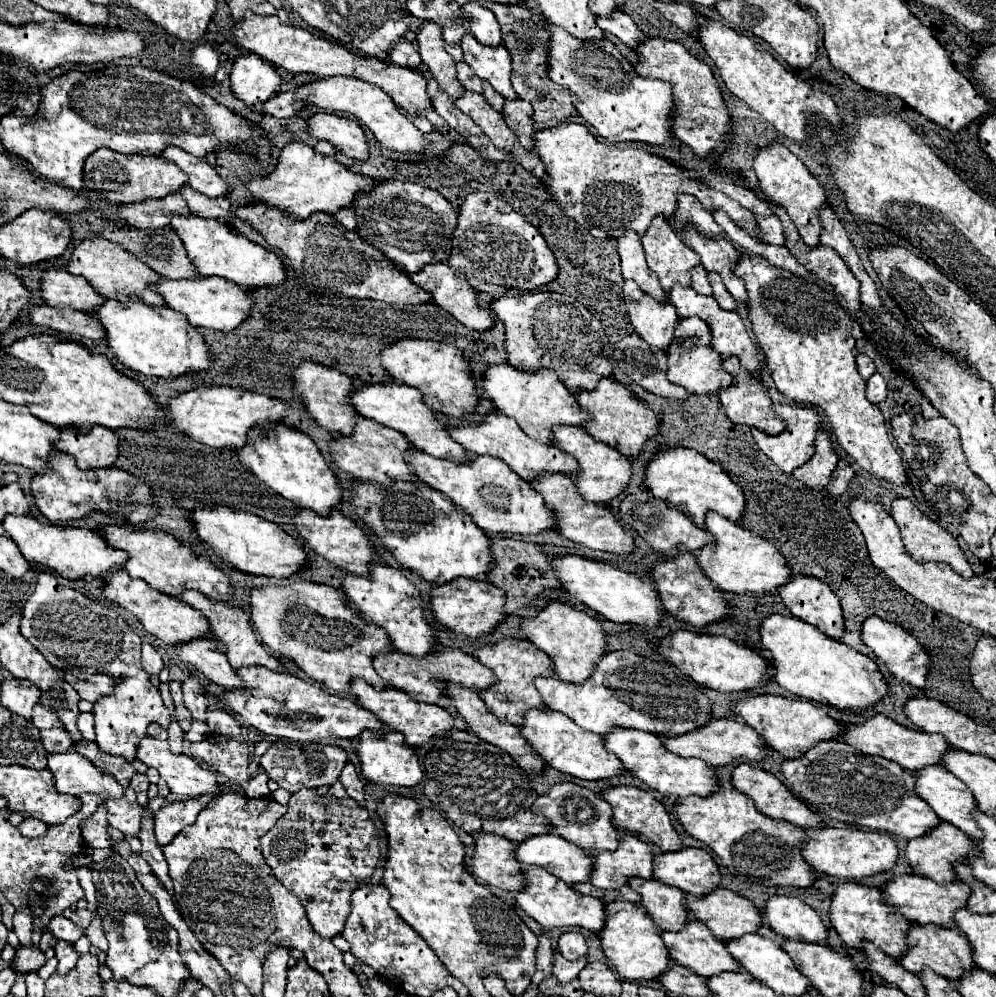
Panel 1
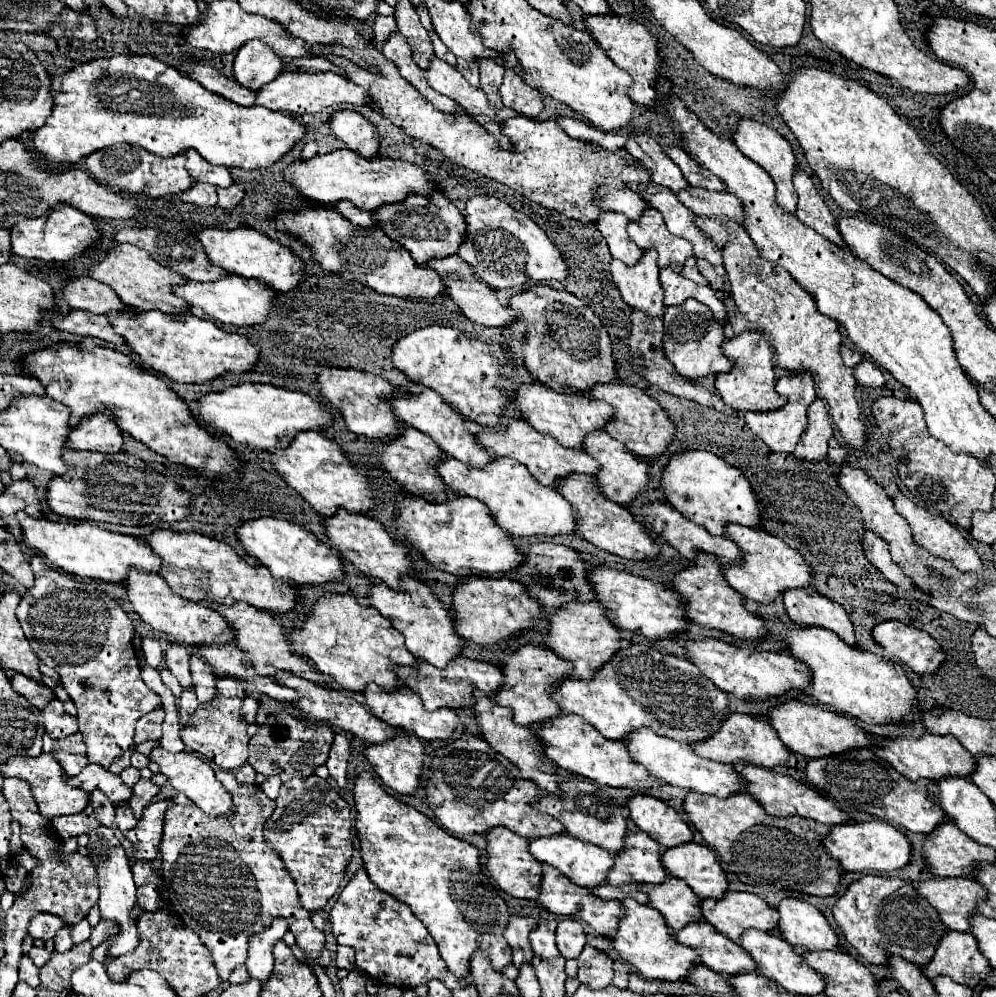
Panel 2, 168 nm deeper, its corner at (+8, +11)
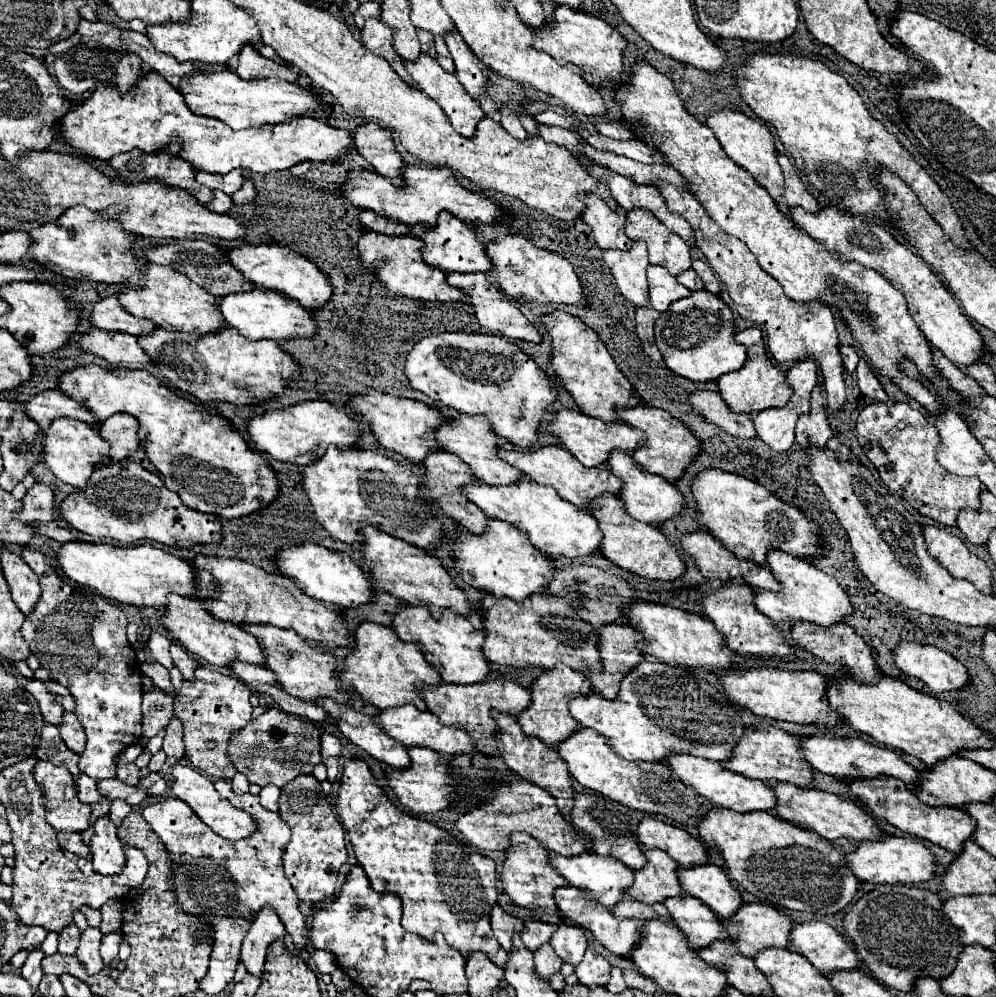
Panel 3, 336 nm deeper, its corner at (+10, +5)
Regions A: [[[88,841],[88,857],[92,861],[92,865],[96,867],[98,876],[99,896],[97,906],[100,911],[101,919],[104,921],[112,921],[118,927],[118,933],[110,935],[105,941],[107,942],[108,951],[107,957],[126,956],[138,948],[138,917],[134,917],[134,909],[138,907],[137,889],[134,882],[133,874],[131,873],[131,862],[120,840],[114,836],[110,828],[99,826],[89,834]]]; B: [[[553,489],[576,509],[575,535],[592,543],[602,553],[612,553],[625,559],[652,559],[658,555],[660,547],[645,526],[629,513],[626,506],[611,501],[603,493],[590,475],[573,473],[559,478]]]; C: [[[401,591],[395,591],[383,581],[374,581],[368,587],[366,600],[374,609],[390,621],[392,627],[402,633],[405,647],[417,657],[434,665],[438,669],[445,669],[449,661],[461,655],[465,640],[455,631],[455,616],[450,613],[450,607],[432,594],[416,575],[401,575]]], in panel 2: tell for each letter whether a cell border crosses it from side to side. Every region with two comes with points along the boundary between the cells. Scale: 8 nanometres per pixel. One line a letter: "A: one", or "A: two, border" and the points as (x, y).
A: one
B: one
C: one

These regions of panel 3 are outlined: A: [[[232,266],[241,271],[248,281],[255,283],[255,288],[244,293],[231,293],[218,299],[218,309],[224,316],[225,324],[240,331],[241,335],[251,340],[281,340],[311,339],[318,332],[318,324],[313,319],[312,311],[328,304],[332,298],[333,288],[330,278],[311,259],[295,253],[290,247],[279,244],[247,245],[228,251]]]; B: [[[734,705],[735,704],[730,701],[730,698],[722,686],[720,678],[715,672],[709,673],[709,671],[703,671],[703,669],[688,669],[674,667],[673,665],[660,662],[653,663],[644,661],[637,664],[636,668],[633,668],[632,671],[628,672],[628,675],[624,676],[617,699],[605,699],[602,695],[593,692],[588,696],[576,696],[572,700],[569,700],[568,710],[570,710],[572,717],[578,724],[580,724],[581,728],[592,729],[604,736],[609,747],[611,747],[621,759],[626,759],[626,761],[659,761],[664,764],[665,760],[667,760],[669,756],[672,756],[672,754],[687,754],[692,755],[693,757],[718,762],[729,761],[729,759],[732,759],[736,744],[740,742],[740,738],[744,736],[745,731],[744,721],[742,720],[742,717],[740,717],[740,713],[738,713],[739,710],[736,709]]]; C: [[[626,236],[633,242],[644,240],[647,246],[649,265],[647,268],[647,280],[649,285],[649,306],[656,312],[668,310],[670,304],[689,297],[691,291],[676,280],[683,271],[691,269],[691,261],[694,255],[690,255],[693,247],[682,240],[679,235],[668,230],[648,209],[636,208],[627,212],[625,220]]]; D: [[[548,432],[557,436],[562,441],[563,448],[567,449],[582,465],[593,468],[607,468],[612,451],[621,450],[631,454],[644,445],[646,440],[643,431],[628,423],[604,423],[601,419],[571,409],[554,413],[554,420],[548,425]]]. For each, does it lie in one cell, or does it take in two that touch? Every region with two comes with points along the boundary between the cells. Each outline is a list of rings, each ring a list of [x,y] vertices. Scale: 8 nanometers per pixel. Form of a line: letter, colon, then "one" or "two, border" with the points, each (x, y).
A: two, border (256, 287), (284, 293), (311, 312)
B: one
C: two, border (649, 264), (659, 264), (675, 277)
D: one

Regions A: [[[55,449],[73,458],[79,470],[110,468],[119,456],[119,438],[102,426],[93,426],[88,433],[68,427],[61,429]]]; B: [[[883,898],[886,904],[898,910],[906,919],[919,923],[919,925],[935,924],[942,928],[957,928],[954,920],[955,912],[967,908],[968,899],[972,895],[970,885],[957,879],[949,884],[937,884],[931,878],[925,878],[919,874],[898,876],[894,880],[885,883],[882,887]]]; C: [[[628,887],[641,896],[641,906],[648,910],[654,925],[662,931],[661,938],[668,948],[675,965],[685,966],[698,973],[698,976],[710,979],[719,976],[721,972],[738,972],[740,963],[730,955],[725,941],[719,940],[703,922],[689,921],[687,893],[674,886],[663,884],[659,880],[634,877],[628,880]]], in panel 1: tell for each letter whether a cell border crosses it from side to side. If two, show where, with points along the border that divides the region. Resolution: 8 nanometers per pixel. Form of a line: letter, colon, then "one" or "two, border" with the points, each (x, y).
A: one
B: one
C: two, border (688, 920), (680, 931), (662, 931)

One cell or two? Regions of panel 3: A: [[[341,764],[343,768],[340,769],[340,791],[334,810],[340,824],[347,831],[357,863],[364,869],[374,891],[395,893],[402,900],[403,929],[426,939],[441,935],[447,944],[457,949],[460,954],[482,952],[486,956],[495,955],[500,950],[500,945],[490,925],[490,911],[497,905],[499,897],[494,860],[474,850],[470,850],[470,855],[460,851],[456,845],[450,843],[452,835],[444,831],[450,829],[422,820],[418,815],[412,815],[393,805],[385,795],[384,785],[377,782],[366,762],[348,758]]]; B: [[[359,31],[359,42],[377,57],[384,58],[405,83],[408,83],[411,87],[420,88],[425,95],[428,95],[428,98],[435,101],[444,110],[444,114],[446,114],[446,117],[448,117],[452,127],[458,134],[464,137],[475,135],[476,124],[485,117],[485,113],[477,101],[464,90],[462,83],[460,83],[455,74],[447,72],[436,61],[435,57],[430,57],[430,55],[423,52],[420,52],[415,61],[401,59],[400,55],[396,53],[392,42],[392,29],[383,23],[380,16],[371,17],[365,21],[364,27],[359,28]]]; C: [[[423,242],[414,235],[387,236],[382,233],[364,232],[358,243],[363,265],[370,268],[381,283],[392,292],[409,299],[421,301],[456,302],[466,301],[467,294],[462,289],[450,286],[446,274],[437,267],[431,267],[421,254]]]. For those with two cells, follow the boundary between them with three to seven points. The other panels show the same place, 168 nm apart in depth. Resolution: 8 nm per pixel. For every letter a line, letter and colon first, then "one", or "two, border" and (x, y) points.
A: one
B: two, border (403, 60), (403, 67), (417, 86)
C: one

